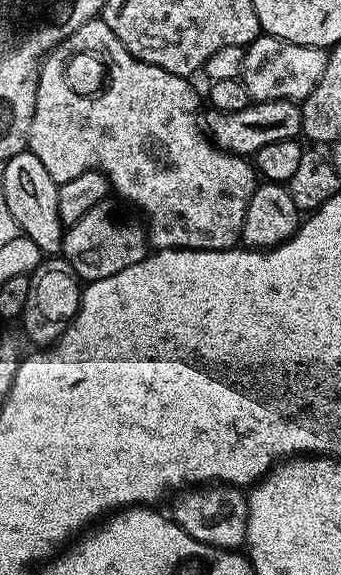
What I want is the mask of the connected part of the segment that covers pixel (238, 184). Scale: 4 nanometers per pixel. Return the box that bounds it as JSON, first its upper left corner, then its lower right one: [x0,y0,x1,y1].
[28,19,259,252]

